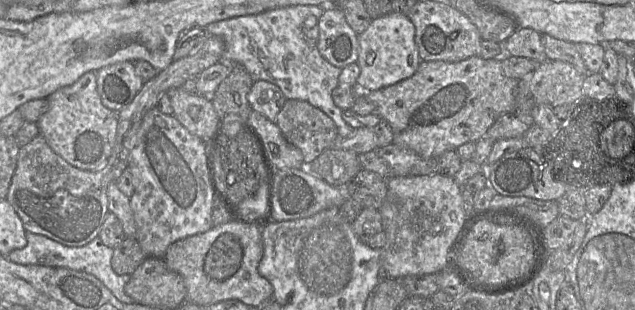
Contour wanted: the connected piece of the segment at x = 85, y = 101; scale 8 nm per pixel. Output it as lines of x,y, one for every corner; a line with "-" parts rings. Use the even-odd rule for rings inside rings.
97,71
85,73
78,81
58,89
47,97
48,111
39,119
38,128
49,147
70,165
85,171
103,167
113,150
118,130
118,112
103,105
97,91

